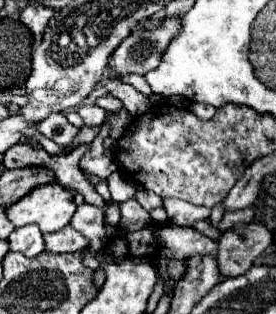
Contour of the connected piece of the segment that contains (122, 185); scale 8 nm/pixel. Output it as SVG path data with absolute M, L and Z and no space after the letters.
M115 171L112 176L106 179L111 198L114 202L120 203L134 198L136 190L134 183L130 182L120 171Z

